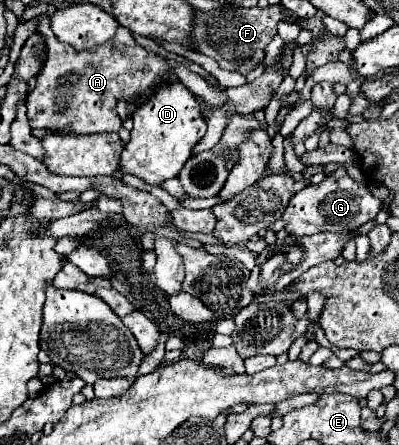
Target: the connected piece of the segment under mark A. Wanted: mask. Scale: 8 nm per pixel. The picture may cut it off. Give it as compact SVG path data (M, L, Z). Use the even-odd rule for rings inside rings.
M48 16L39 18L37 32L45 36L49 57L43 71L37 77L35 89L27 97L27 115L33 125L41 127L57 125L55 129L59 131L71 129L73 133L119 131L121 119L115 113L117 101L119 99L131 101L139 93L149 91L155 83L161 83L163 79L173 75L165 59L137 45L129 29L123 27L117 29L111 41L105 41L103 45L85 51L75 51L71 45L57 41L50 29ZM53 113L69 113L71 119L65 114L61 121L61 115L57 115L55 119Z

